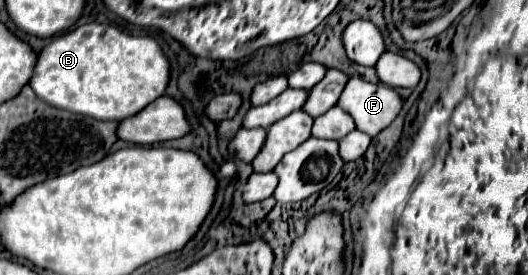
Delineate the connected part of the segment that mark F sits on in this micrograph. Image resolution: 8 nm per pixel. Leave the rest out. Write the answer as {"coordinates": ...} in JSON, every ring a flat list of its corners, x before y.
{"coordinates":[[352,78,338,100,338,106,354,118,358,130,370,136,388,128,402,110,402,104,404,98,394,88,362,78]]}

